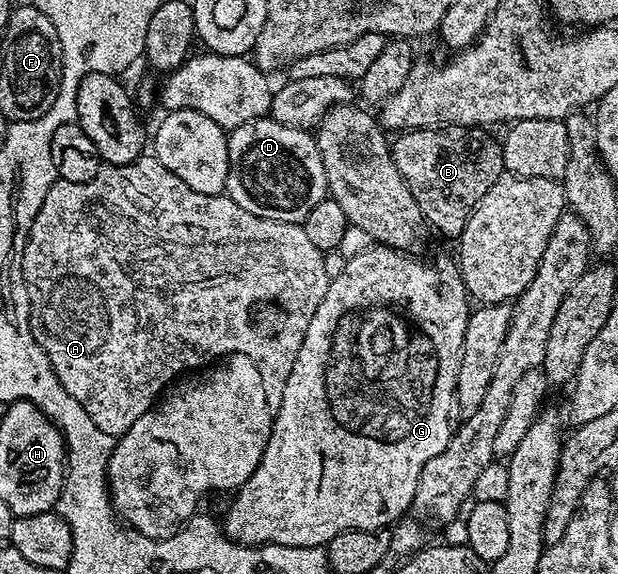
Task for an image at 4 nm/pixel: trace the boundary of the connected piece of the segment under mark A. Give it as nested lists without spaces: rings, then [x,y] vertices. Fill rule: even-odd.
[[[137,157],[122,166],[102,165],[97,175],[86,182],[57,180],[45,194],[22,252],[23,280],[29,297],[29,327],[35,340],[43,348],[59,384],[63,384],[69,395],[83,404],[87,416],[95,420],[100,430],[114,436],[129,431],[131,424],[135,424],[139,416],[151,409],[174,379],[194,368],[204,367],[207,362],[205,354],[251,356],[251,360],[255,360],[255,368],[259,368],[259,376],[263,376],[263,396],[269,394],[267,404],[273,402],[270,410],[276,412],[283,404],[283,388],[287,388],[287,376],[291,376],[291,368],[295,364],[295,356],[299,356],[303,336],[307,336],[311,316],[315,316],[315,308],[319,308],[331,281],[331,270],[329,274],[321,259],[324,258],[322,251],[307,240],[304,225],[255,216],[247,212],[247,208],[239,208],[239,204],[224,193],[195,192],[187,188],[187,184],[183,184],[175,172],[163,168],[157,157],[148,157]]]

